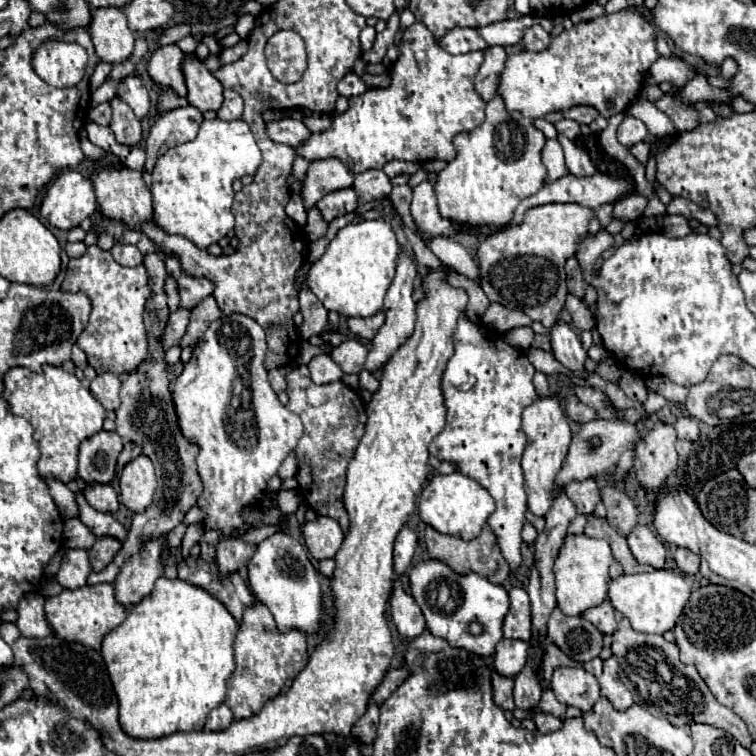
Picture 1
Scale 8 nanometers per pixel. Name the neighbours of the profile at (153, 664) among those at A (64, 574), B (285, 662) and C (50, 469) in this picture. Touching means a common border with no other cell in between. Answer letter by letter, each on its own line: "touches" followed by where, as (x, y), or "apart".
A: apart
B: touches (234, 662)
C: apart

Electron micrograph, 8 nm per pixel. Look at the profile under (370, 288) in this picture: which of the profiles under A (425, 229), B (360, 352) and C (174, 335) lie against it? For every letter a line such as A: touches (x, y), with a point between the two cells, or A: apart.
A: apart
B: apart
C: apart

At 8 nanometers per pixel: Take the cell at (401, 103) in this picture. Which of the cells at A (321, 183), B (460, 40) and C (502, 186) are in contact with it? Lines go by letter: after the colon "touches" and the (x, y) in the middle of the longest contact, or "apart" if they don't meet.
A: touches (335, 159)
B: touches (456, 54)
C: touches (464, 131)

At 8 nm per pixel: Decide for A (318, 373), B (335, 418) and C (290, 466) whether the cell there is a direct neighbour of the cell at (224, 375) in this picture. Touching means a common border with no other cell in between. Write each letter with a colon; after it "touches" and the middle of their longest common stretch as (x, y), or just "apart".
A: apart
B: touches (300, 420)
C: touches (283, 460)

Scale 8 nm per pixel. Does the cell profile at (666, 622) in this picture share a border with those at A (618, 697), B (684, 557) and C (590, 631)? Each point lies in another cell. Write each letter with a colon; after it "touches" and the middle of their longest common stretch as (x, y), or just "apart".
A: apart
B: touches (682, 573)
C: apart

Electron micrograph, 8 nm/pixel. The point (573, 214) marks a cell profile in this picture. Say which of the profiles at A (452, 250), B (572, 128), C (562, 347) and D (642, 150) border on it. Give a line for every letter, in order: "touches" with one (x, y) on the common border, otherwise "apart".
A: touches (478, 268)
B: apart
C: touches (544, 326)
D: apart

